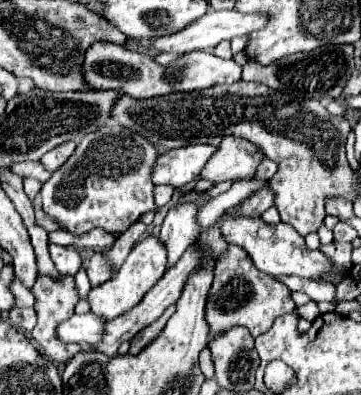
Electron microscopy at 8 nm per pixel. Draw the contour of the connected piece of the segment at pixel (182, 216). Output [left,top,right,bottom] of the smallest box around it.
[158,200,206,270]

